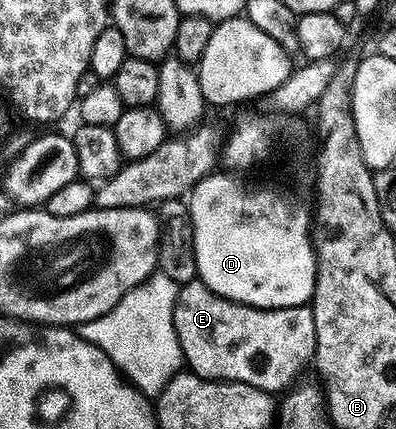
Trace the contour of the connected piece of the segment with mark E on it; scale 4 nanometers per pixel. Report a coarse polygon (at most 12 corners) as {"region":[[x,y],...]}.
{"region":[[200,278],[173,321],[188,371],[281,394],[317,355],[312,307]]}

